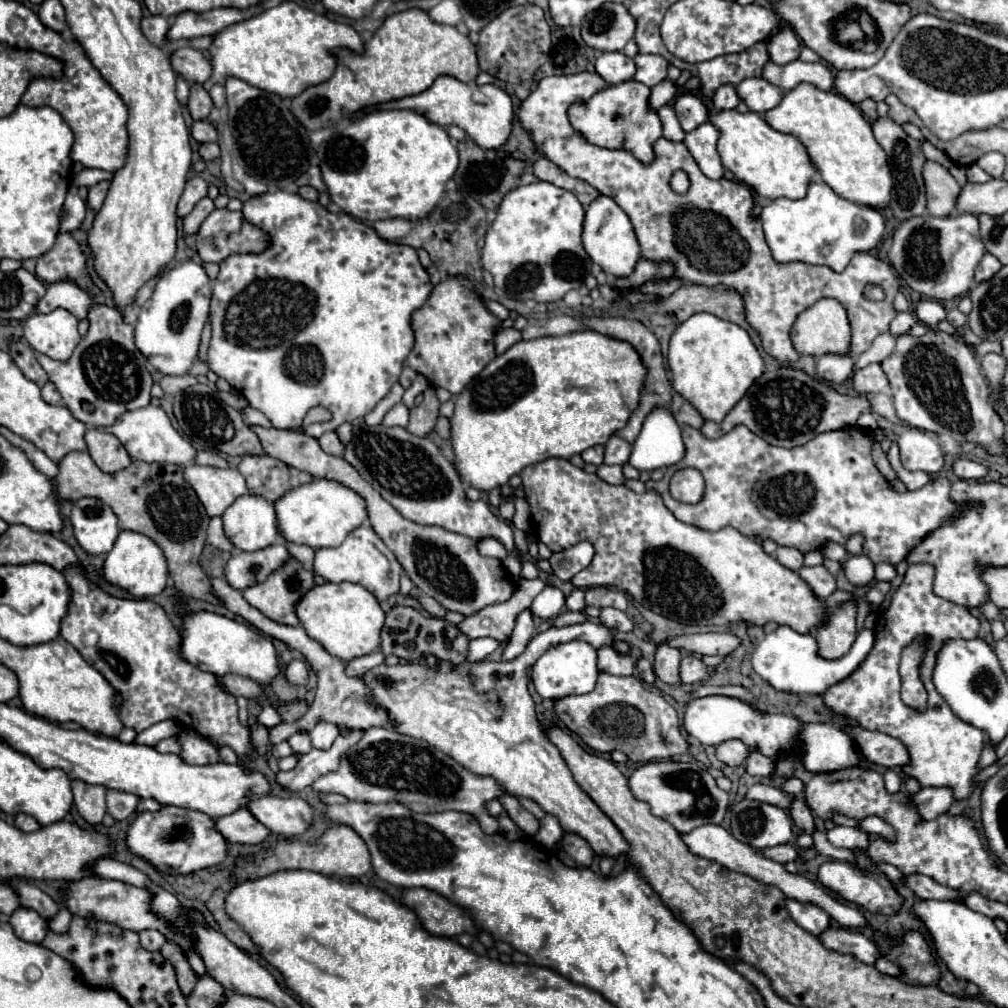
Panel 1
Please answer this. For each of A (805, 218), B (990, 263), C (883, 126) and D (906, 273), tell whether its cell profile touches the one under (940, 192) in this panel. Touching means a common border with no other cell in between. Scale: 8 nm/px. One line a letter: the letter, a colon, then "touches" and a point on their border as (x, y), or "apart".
A: apart
B: apart
C: touches (925, 186)
D: touches (938, 216)

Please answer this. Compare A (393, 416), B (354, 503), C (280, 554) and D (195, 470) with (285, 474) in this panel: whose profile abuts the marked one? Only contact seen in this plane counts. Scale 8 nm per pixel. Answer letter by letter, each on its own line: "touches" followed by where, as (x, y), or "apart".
A: apart
B: touches (293, 489)
C: apart
D: touches (243, 477)

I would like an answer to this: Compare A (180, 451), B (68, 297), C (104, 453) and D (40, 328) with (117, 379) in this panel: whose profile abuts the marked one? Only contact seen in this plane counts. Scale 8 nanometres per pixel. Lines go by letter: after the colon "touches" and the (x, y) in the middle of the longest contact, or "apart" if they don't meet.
A: touches (125, 414)
B: touches (88, 308)
C: touches (95, 427)
D: touches (61, 360)

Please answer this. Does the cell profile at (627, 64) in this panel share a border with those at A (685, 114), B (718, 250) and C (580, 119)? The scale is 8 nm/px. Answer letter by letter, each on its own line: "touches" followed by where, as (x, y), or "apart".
A: apart
B: touches (602, 77)
C: touches (622, 81)

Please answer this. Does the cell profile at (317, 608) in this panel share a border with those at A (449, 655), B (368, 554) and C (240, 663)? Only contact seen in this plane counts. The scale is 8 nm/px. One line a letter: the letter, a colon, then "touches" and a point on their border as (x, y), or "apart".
A: touches (381, 628)
B: touches (362, 586)
C: apart

